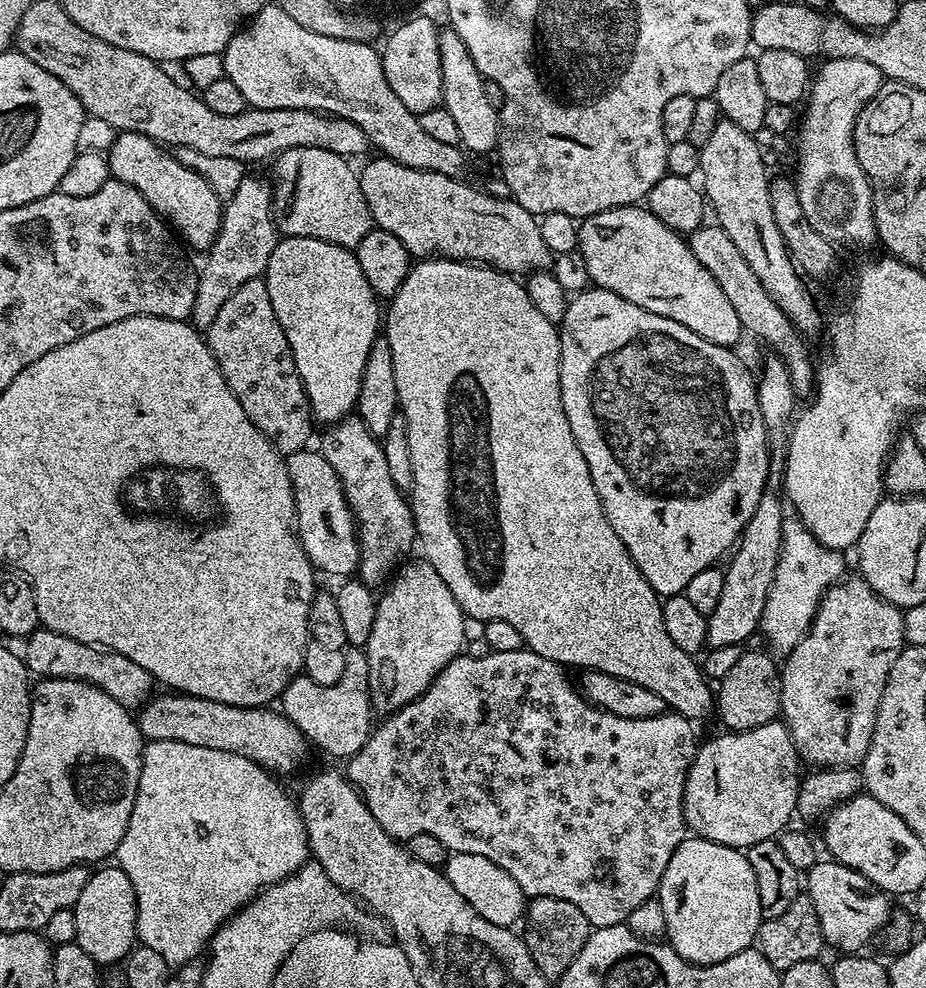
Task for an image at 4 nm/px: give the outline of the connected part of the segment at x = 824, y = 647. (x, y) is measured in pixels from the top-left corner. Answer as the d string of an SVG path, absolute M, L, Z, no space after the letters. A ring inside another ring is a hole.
M863 578L848 579L841 579L826 590L808 632L787 653L788 661L780 668L782 723L790 730L801 761L816 768L850 768L863 761L874 734L886 678L906 647L903 611L883 600Z

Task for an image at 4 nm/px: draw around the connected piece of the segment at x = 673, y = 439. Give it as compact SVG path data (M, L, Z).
M592 286L589 289L589 292L580 292L577 296L575 293L569 299L564 320L558 326L562 406L566 410L574 442L578 442L582 458L586 458L586 466L590 466L590 478L594 482L594 490L598 490L598 498L602 502L610 526L614 526L614 534L622 538L630 558L638 566L646 582L650 582L657 596L661 598L679 596L690 582L690 578L698 574L698 570L713 567L719 561L716 559L724 551L727 553L739 541L746 522L750 522L762 494L769 487L768 431L758 404L756 393L758 380L754 372L735 356L732 348L718 346L694 334L694 330L686 330L686 326L670 322L670 318L650 314L642 310L642 306L634 306L634 302L626 302L626 298L618 298L618 294L607 292L604 288Z

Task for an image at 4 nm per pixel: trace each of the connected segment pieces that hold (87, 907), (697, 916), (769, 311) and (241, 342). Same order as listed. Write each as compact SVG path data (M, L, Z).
M100 866L95 869L88 877L86 886L82 886L82 894L78 898L75 908L72 909L74 920L77 922L77 932L75 944L82 946L82 950L86 950L86 954L90 954L90 958L94 958L94 962L98 966L104 964L119 965L137 943L136 935L136 895L134 894L134 882L130 882L130 878L126 878L126 874L118 866L112 868L104 868L108 866Z
M686 838L662 874L659 900L666 943L692 964L717 964L757 943L762 919L758 882L754 882L747 855L739 848Z
M715 222L705 223L698 230L691 232L687 241L694 258L698 258L698 262L702 262L702 266L710 270L710 274L714 274L714 282L722 286L722 294L726 294L730 306L734 306L740 325L746 326L747 331L749 328L754 335L761 336L772 347L771 351L784 361L797 397L811 397L816 383L816 368L814 360L812 364L812 356L808 353L807 346L804 345L805 337L792 325L784 311L772 301L770 294L766 294L754 270L750 270L746 258L742 258L742 250L734 246L726 230L722 230Z
M263 279L242 282L242 286L238 286L238 290L234 290L234 294L230 294L230 298L226 298L226 302L222 302L222 310L218 310L218 318L214 318L214 322L206 330L206 339L208 349L214 354L218 366L226 378L226 386L230 386L230 390L234 390L234 398L238 398L238 402L242 402L242 410L246 410L246 418L250 418L250 422L254 422L254 426L258 426L258 430L262 430L262 434L265 438L267 438L271 444L276 445L277 452L287 454L290 452L305 451L305 449L309 447L308 439L312 436L312 424L314 425L312 407L308 401L306 390L302 386L302 378L294 366L294 354L290 350L290 346L286 342L286 334L278 322L278 314L274 314L274 306L270 302L270 290L265 286Z

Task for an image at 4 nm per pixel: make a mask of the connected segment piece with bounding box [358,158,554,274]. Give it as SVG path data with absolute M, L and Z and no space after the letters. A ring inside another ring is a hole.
M387 158L375 159L358 172L366 206L370 206L373 225L394 234L394 238L406 246L409 257L467 260L509 274L538 272L547 269L551 265L548 263L554 260L554 254L546 242L542 242L539 219L518 206L516 200L492 196L487 190L480 189L479 192L468 184L459 184L461 181L455 176L414 170Z

